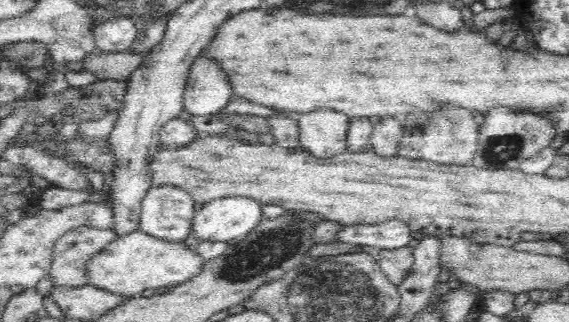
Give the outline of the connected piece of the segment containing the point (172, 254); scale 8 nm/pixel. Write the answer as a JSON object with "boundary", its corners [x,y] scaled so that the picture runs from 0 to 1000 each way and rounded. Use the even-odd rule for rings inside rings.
{"boundary":[[[243,711],[211,733],[156,801],[149,817],[149,835],[144,839],[144,854],[149,857],[149,882],[156,891],[223,932],[250,919],[248,910],[258,898],[306,891],[325,879],[350,848],[355,820],[357,811],[346,786],[334,776],[322,752],[293,761],[286,748],[257,733]]]}

